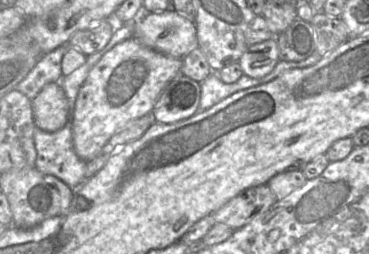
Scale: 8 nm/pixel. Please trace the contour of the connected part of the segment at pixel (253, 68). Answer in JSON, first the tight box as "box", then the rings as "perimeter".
{"box":[238,37,279,78],"perimeter":[[[276,37],[250,45],[238,63],[244,75],[262,78],[269,74],[279,61]]]}

